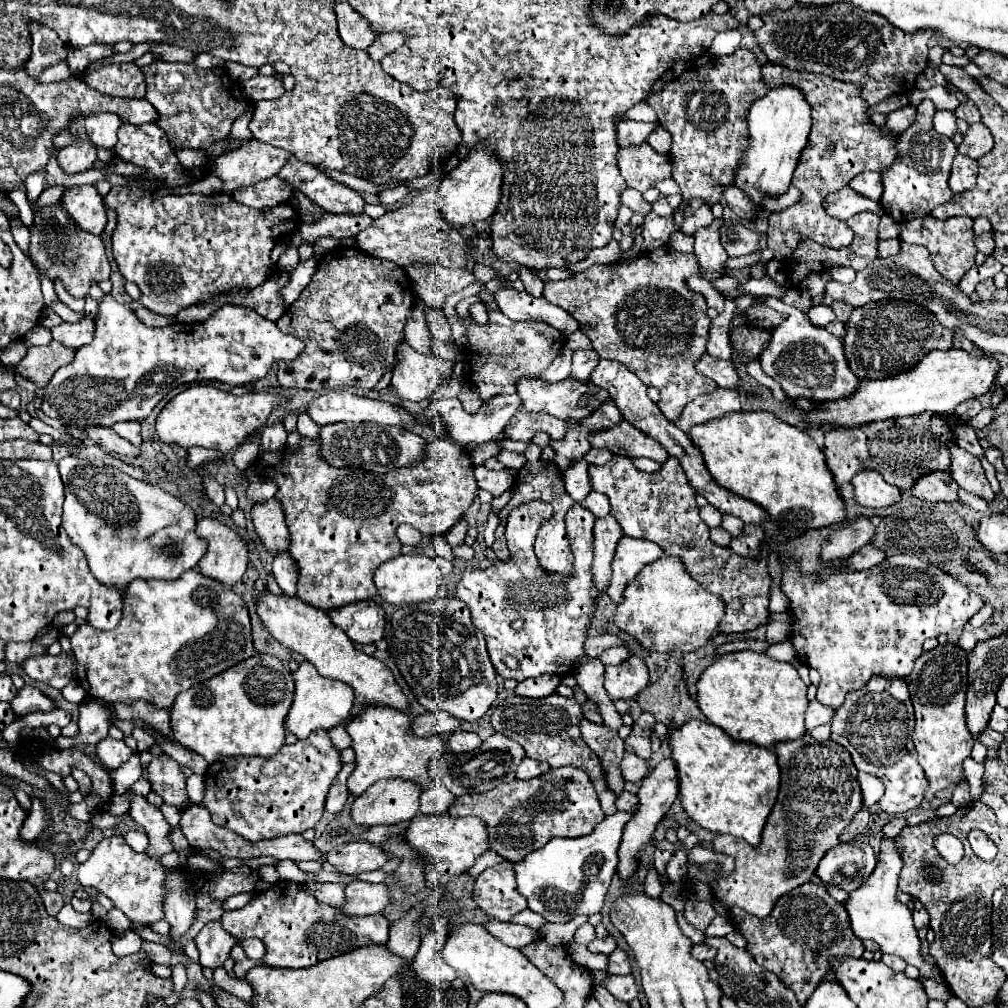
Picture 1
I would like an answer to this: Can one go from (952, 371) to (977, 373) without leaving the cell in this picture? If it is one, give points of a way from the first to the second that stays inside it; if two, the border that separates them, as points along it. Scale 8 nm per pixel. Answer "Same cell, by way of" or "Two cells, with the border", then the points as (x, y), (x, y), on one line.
Same cell, by way of (965, 375)

